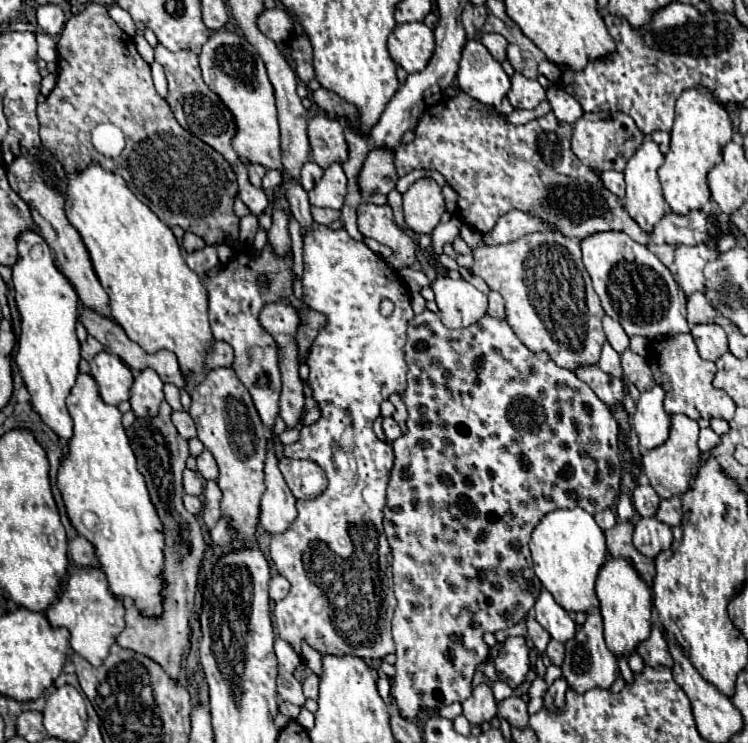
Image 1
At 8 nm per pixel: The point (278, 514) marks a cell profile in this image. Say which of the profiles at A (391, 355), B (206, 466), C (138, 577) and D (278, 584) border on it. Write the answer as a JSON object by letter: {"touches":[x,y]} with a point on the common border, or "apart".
{"A":{"touches":[291,521]},"B":"apart","C":"apart","D":"apart"}

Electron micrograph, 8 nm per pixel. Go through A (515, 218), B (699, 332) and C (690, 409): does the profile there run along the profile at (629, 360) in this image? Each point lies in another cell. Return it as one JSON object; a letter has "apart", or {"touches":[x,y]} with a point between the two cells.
{"A":"apart","B":"apart","C":{"touches":[651,370]}}

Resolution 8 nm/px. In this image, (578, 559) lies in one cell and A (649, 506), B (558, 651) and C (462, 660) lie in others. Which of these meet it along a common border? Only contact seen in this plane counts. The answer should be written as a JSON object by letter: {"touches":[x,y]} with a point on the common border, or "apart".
{"A":"apart","B":"apart","C":{"touches":[536,525]}}

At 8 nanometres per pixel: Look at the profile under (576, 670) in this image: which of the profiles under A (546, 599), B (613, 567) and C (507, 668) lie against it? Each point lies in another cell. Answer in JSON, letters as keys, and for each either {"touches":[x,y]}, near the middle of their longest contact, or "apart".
{"A":{"touches":[572,636]},"B":{"touches":[603,634]},"C":"apart"}

